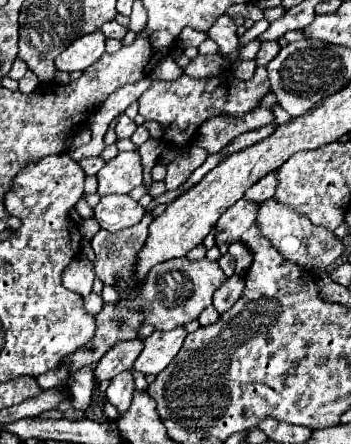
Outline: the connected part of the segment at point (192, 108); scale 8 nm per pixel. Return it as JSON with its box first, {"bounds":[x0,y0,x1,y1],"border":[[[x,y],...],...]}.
{"bounds":[138,65,270,147],"border":[[[258,65],[254,71],[254,77],[248,81],[240,81],[232,69],[222,69],[220,75],[214,77],[206,77],[206,79],[194,79],[188,75],[182,75],[174,81],[162,81],[162,79],[152,79],[152,85],[142,93],[142,97],[138,99],[140,109],[138,113],[148,119],[148,121],[156,121],[162,125],[162,139],[170,145],[176,147],[186,147],[196,129],[218,115],[226,115],[226,117],[244,117],[246,113],[254,111],[260,105],[260,99],[270,91],[270,83],[268,83],[268,73],[266,73],[266,65]]]}

